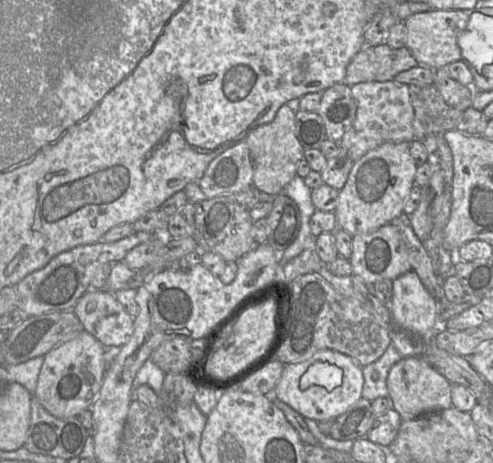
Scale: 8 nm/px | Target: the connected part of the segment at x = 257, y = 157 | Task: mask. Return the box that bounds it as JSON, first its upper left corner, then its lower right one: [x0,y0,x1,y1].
[245,100,304,195]

